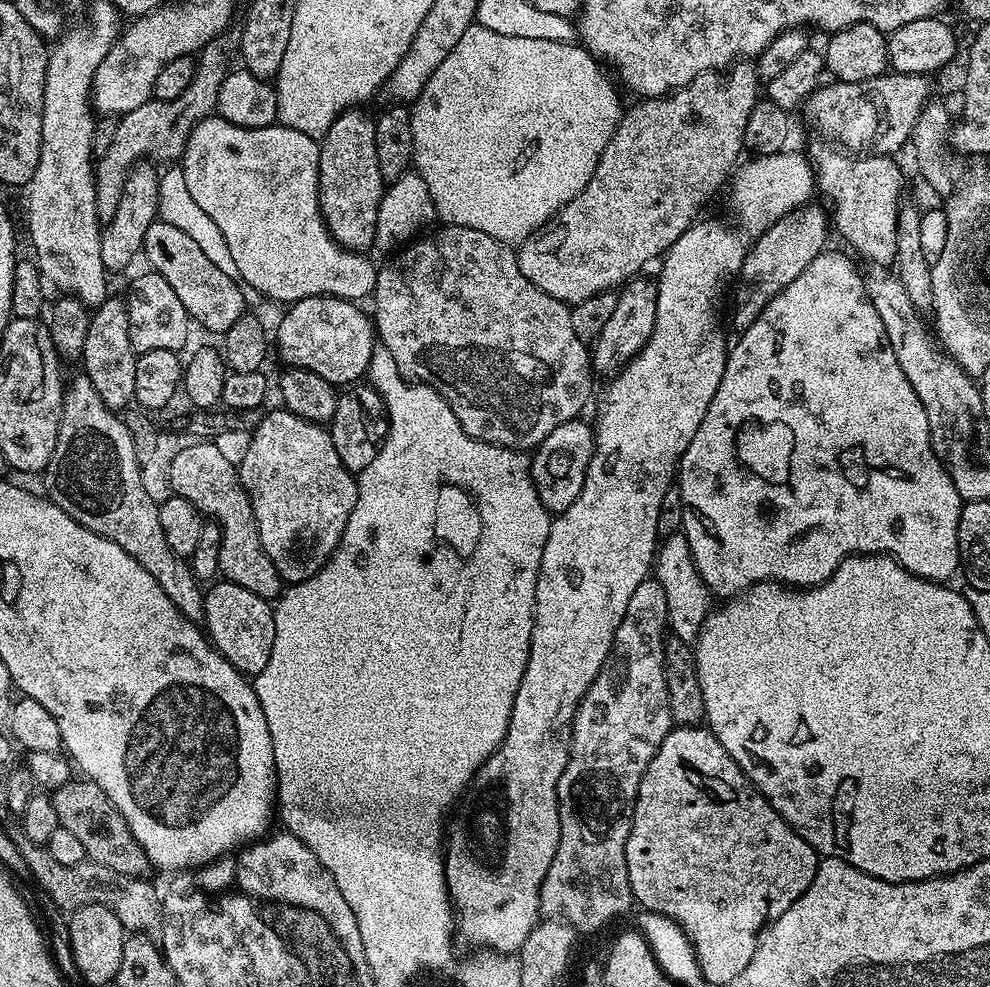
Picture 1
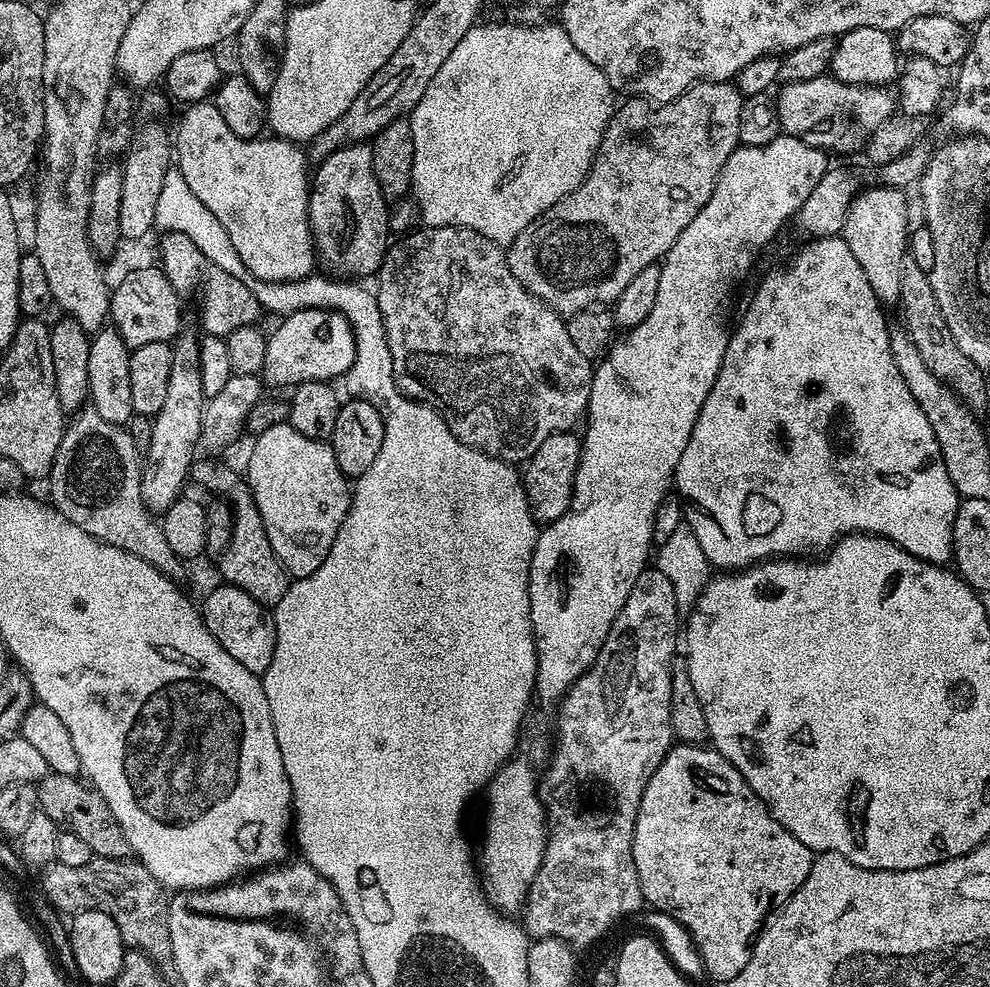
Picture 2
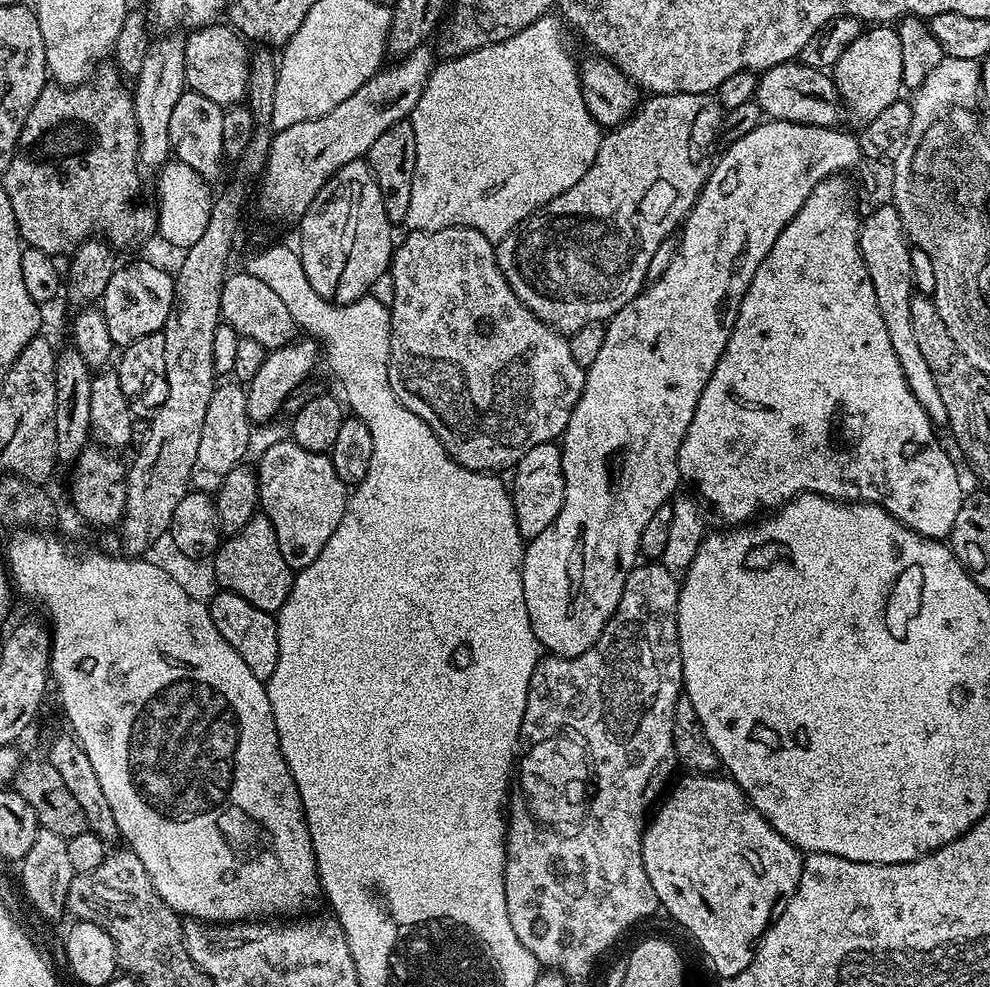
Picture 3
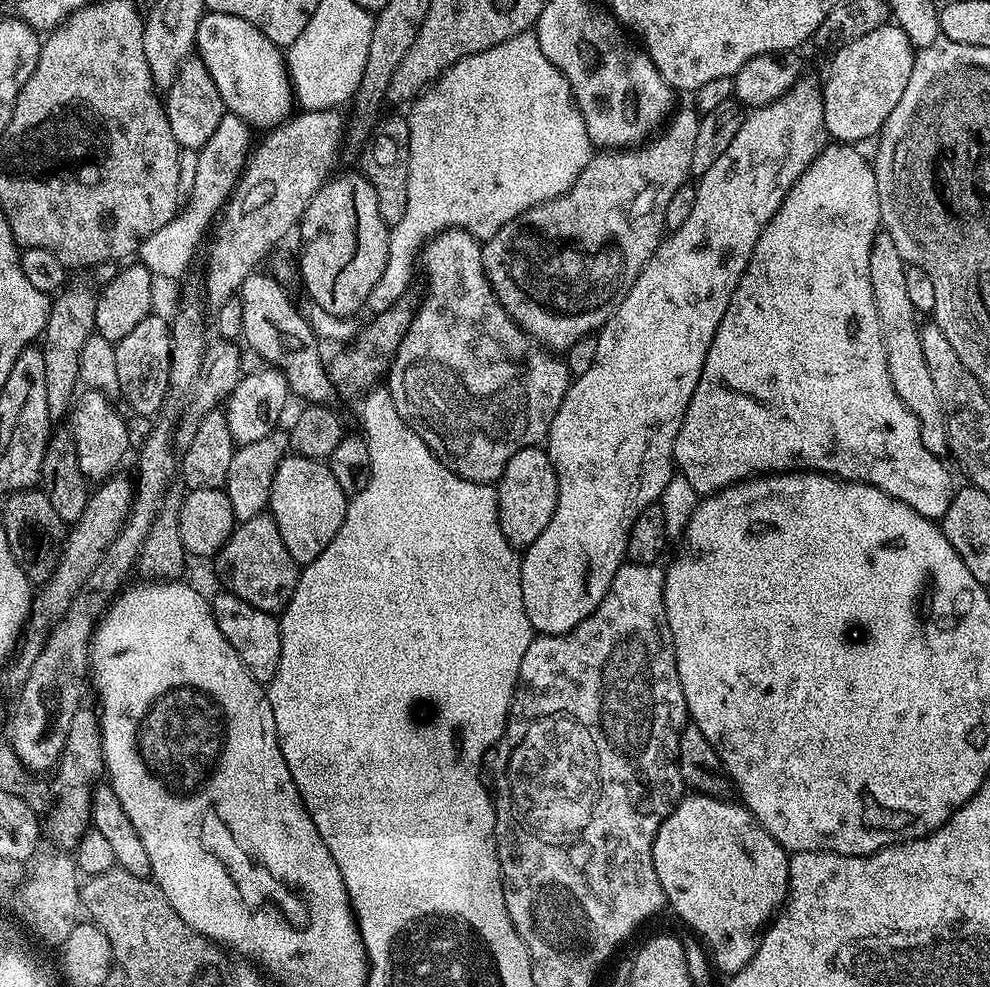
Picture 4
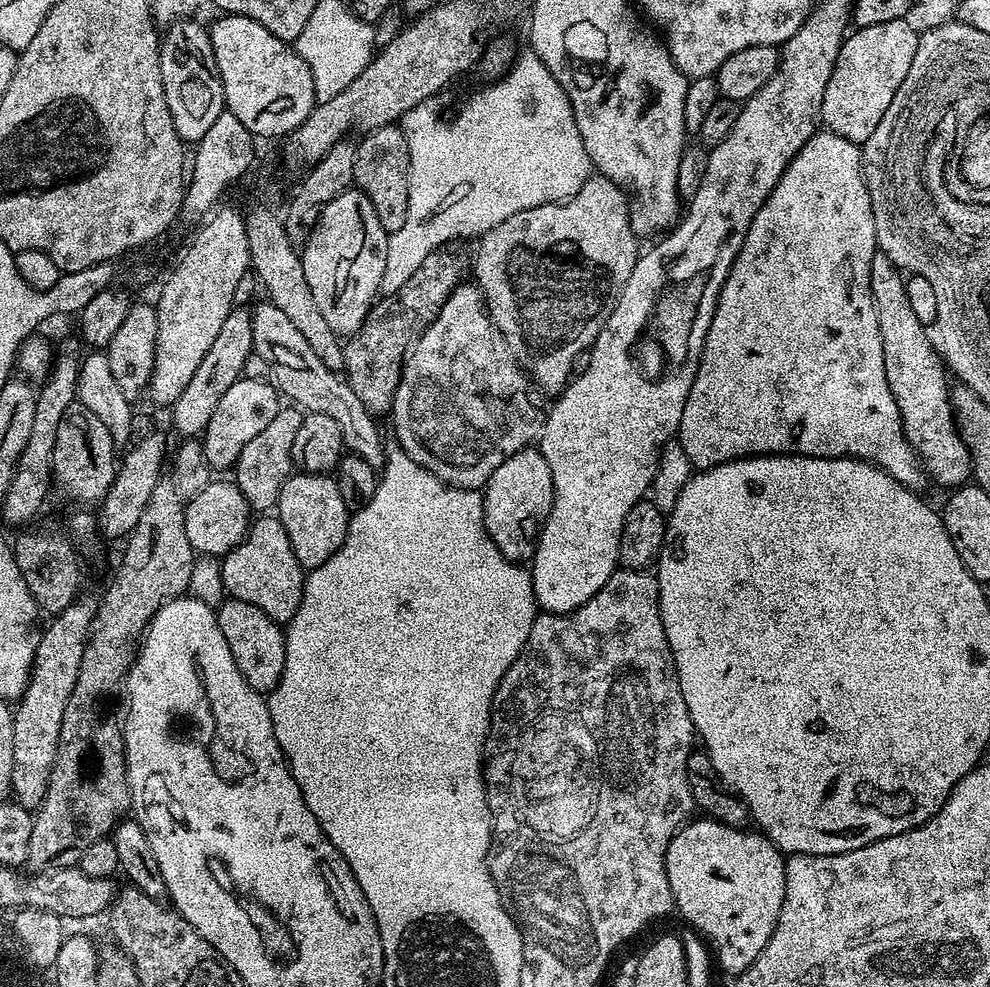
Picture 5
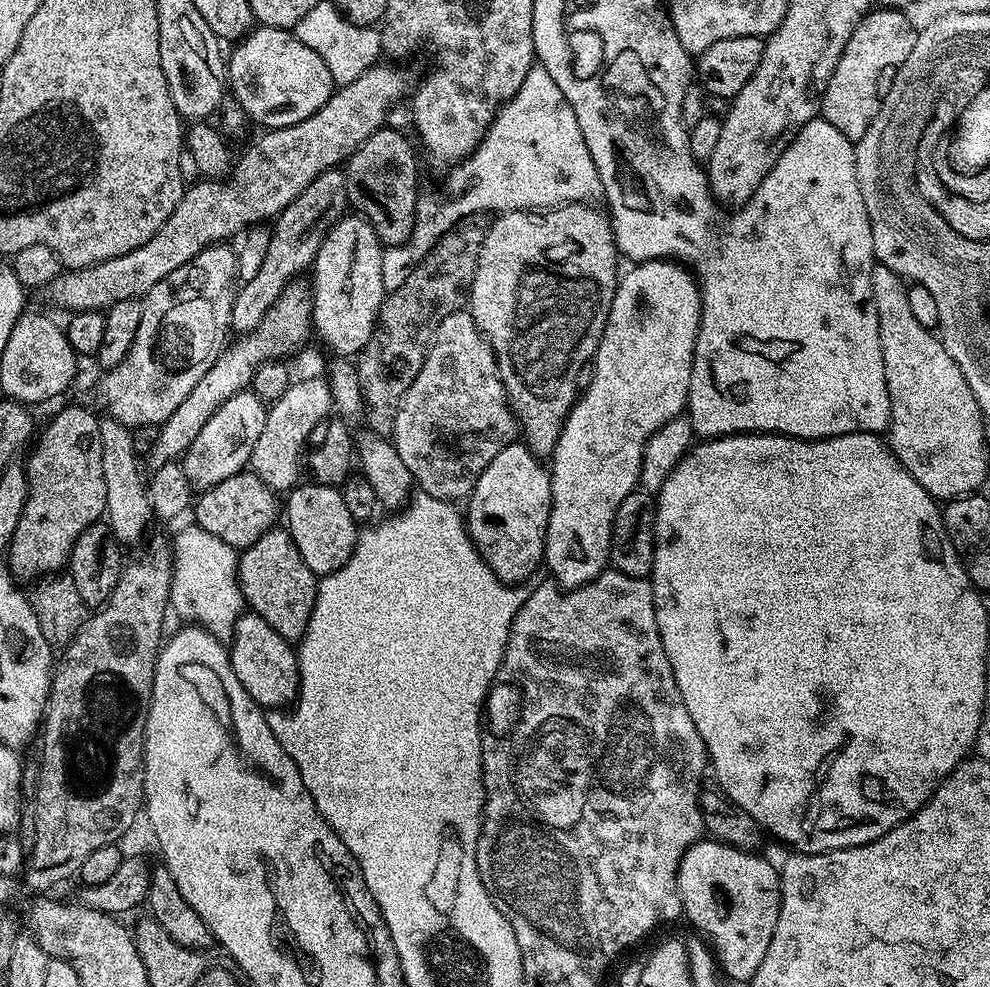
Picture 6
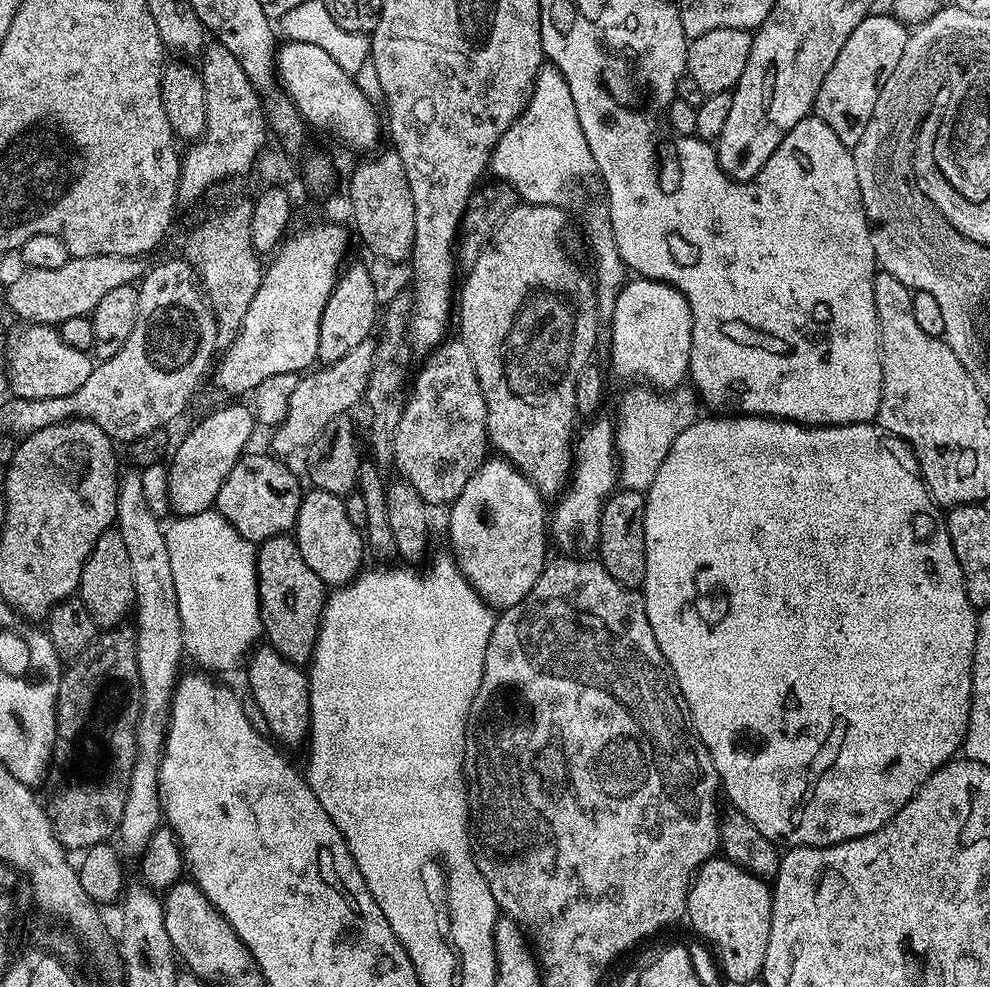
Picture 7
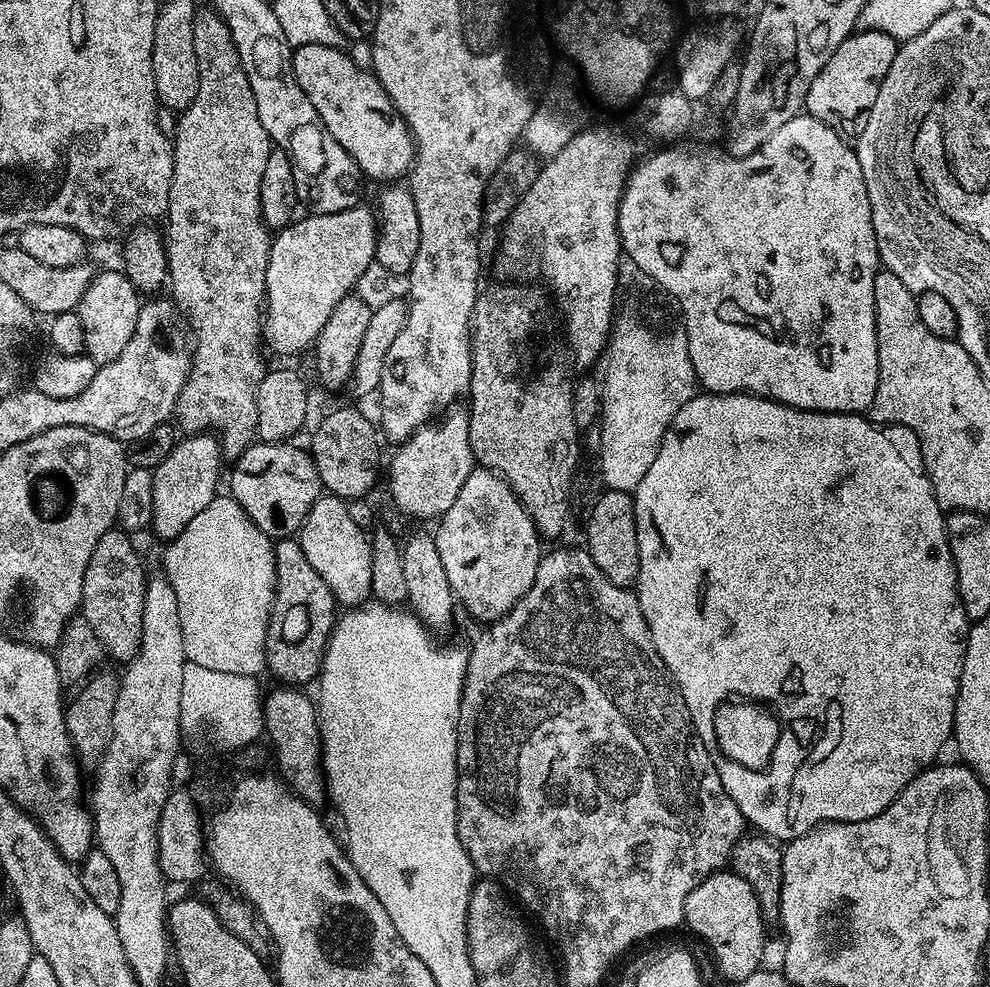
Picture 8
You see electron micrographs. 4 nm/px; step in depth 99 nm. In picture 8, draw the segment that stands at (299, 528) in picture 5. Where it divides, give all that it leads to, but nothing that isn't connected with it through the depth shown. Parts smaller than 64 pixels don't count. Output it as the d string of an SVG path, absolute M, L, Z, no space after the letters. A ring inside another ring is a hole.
M321 494L306 514L298 539L302 554L310 566L318 570L322 582L330 586L330 594L340 606L359 606L372 596L371 590L371 539L369 533L350 518L347 503L340 497Z

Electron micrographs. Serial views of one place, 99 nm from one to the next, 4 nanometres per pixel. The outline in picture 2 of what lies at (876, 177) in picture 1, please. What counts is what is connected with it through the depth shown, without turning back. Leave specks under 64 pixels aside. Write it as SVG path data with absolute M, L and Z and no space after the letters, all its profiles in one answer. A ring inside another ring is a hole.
M865 188L850 206L842 231L844 241L866 274L866 282L870 282L884 306L895 305L900 298L902 262L908 251L910 235L908 200L904 195L898 188Z

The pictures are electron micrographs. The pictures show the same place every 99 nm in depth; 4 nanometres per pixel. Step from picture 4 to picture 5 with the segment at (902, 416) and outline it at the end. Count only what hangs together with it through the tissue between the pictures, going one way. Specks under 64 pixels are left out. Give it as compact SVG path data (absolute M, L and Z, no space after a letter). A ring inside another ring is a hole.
M818 130L802 146L802 150L794 154L782 178L778 178L774 190L768 195L758 214L754 214L754 222L750 222L750 230L742 242L740 253L732 263L732 268L720 290L714 318L710 322L710 330L704 339L700 365L694 374L694 382L690 386L690 394L686 398L686 406L682 410L678 429L678 442L682 450L686 450L686 458L692 463L693 469L703 470L727 460L739 460L741 456L765 454L821 456L822 458L850 456L875 464L882 471L889 472L906 488L920 490L924 480L926 481L926 473L920 467L920 462L916 459L916 454L906 438L902 418L898 414L898 402L894 402L890 382L886 382L882 338L870 290L870 266L877 251L874 210L870 206L870 190L864 181L861 145L850 142L833 132Z

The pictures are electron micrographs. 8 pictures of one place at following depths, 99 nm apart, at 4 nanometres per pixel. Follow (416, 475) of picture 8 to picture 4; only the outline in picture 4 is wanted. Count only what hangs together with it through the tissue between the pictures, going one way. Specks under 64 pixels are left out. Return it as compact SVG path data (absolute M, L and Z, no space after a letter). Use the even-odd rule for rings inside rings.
M449 228L447 232L437 232L422 249L422 268L423 264L424 276L428 279L428 297L415 309L410 326L398 346L396 357L392 360L392 367L386 373L386 387L392 396L392 405L398 410L398 414L402 414L402 418L416 431L418 438L422 438L422 442L426 442L428 449L447 468L454 470L454 474L458 474L470 482L495 485L506 470L506 462L510 462L510 458L514 458L514 454L518 454L518 450L537 447L547 437L548 428L554 422L554 414L558 414L558 406L562 406L564 396L568 393L570 383L568 366L561 357L560 360L556 357L559 355L553 354L549 349L537 344L520 329L511 314L502 306L502 302L496 297L488 281L488 275L484 269L482 244L475 236L460 228Z

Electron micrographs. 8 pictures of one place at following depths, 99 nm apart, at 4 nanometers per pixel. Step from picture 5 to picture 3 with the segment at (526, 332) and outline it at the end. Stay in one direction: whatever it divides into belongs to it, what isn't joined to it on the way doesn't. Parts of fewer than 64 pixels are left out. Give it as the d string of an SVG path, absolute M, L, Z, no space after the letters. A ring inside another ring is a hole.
M675 92L665 96L652 94L647 98L649 100L645 104L643 101L623 124L617 124L611 130L603 133L598 146L598 154L594 158L590 170L586 170L586 174L582 174L582 178L578 178L578 182L574 182L574 186L570 186L570 190L558 194L558 198L554 198L537 212L533 212L527 220L520 223L514 231L506 234L506 238L502 238L495 245L496 265L502 270L510 290L514 290L516 297L539 320L546 321L551 328L561 334L571 334L574 330L578 330L578 326L586 326L586 322L611 320L614 313L622 310L622 306L629 304L642 291L648 280L648 267L650 258L654 258L654 250L658 250L658 246L662 246L662 238L666 238L666 234L677 231L678 226L683 225L684 221L688 219L688 213L696 205L696 199L700 197L704 183L708 181L708 174L713 166L712 147L716 144L716 127L719 129L722 124L722 109L719 100L715 95L707 92Z

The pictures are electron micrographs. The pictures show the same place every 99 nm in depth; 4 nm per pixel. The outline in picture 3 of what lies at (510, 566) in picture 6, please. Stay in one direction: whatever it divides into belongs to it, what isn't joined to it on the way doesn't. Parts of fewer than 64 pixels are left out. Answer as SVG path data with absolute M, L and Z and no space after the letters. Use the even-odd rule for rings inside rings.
M549 442L539 444L533 448L527 448L524 455L516 461L512 480L510 479L510 491L512 505L514 506L514 518L518 522L518 530L525 541L538 538L546 526L558 518L558 514L564 505L564 475L562 474L562 448L559 443Z

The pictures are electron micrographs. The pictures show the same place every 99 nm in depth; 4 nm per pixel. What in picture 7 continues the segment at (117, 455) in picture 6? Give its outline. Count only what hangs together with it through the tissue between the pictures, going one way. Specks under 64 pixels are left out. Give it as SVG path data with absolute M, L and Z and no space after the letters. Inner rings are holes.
M131 470L119 477L116 499L115 527L119 529L130 557L130 574L134 574L134 629L138 674L141 680L141 710L136 726L136 761L129 776L125 810L118 831L118 840L135 854L143 853L150 838L162 824L160 810L160 756L164 752L164 736L168 732L168 717L172 711L172 696L181 675L180 656L184 652L182 622L178 614L178 594L174 594L174 573L170 571L170 550L166 550L165 529L161 517L146 506L142 494L140 472Z

